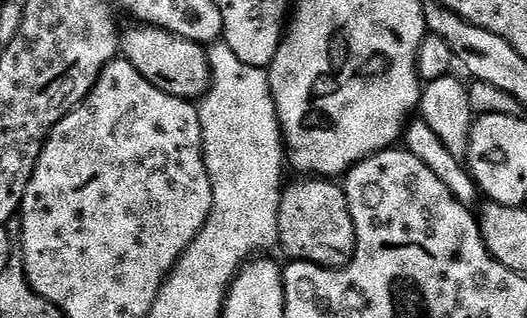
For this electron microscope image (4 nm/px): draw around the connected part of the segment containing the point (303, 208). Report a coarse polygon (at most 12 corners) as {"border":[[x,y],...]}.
{"border":[[298,177],[282,193],[277,246],[290,261],[348,266],[345,190]]}

